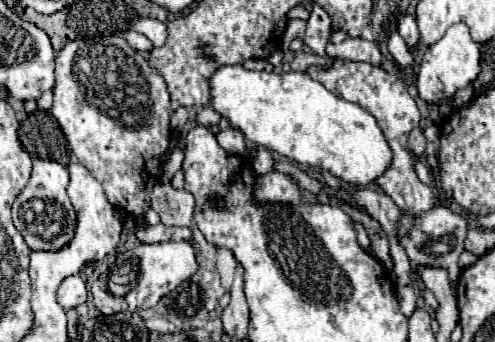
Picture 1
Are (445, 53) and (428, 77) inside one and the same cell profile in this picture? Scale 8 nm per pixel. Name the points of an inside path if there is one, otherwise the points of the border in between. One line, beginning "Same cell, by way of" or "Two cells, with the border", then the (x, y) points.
Same cell, by way of (435, 66)

